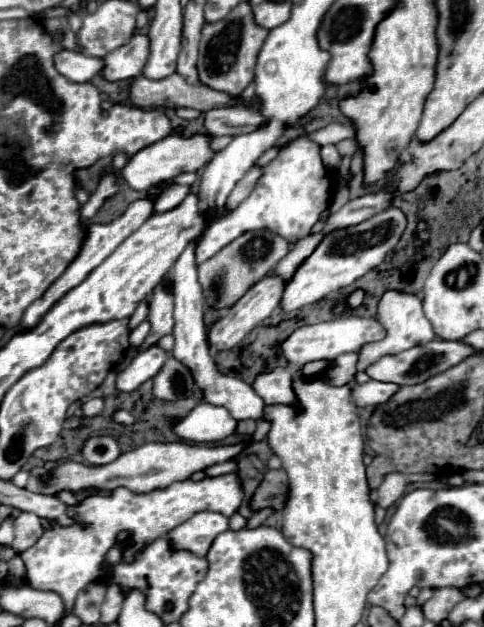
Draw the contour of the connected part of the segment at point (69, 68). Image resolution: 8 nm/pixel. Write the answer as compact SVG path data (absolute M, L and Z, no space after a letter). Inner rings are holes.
M60 51L54 57L54 65L70 81L84 83L84 81L90 81L94 75L98 75L102 71L104 59L88 57L88 55L76 53L76 51Z

